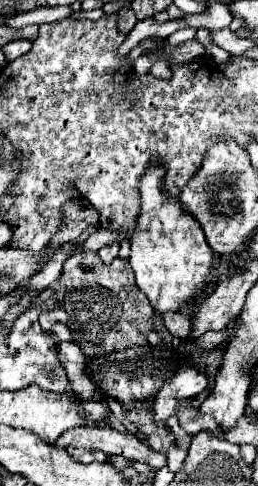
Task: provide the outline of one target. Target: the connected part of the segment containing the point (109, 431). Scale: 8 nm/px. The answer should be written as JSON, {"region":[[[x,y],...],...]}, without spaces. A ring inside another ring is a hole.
{"region":[[[83,426],[75,430],[67,430],[61,434],[59,446],[75,446],[75,448],[87,448],[87,450],[101,450],[107,456],[123,454],[127,460],[145,462],[151,468],[165,466],[165,456],[157,450],[145,446],[135,436],[123,434],[119,430],[113,430],[111,426]]]}

